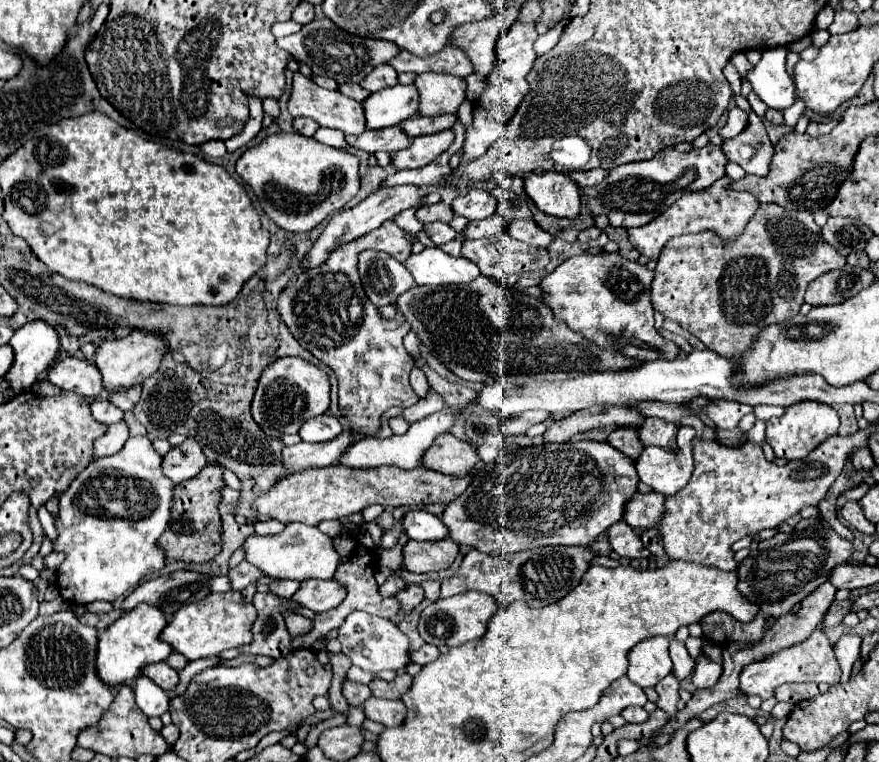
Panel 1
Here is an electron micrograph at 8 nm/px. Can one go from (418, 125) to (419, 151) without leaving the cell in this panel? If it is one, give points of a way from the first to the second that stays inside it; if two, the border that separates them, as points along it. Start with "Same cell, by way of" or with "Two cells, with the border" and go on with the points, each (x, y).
Two cells, with the border (412, 140), (414, 138), (420, 137), (421, 135), (430, 135), (433, 133), (439, 133), (439, 131), (444, 131), (445, 129), (453, 128)

